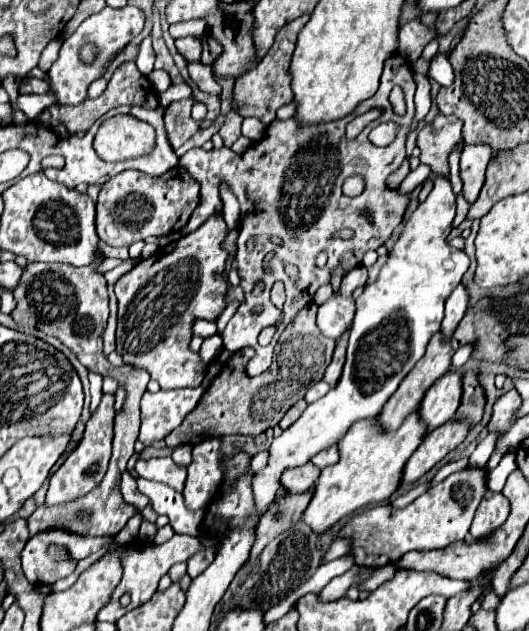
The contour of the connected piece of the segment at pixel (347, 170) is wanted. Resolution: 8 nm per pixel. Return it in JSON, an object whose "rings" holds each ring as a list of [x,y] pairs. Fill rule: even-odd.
{"rings":[[[392,55],[386,63],[384,63],[384,73],[382,73],[382,79],[380,79],[380,89],[376,91],[376,95],[372,95],[370,99],[366,99],[362,105],[358,105],[358,109],[354,111],[354,115],[346,115],[344,119],[338,119],[338,121],[330,121],[330,123],[320,123],[320,125],[312,125],[312,127],[304,127],[300,129],[296,119],[288,119],[288,121],[272,121],[266,129],[266,135],[254,143],[248,151],[244,151],[242,155],[234,153],[232,149],[228,147],[222,147],[222,149],[212,149],[212,151],[204,151],[204,149],[190,149],[186,155],[180,157],[180,167],[184,167],[186,171],[190,171],[190,175],[194,175],[194,179],[198,179],[200,183],[200,203],[198,207],[194,209],[194,215],[190,217],[190,221],[186,223],[186,227],[182,229],[184,235],[196,231],[206,219],[210,219],[210,215],[218,215],[224,207],[222,199],[220,199],[220,183],[226,181],[226,185],[230,187],[230,191],[238,197],[240,201],[240,223],[238,223],[238,231],[240,231],[240,255],[238,255],[238,277],[240,277],[240,287],[244,289],[244,295],[246,299],[238,305],[234,317],[228,321],[224,333],[222,333],[222,339],[224,339],[224,349],[232,349],[232,351],[238,351],[242,347],[252,347],[256,351],[256,357],[248,363],[248,373],[250,375],[258,375],[258,373],[264,373],[270,363],[272,363],[272,355],[274,355],[274,347],[276,347],[276,339],[278,339],[278,333],[282,333],[288,323],[292,323],[294,315],[298,315],[298,311],[302,311],[302,307],[314,303],[314,285],[320,287],[322,283],[330,283],[330,277],[332,277],[332,271],[334,269],[344,269],[344,273],[352,271],[354,267],[360,267],[362,265],[362,257],[366,251],[376,251],[378,247],[382,247],[394,233],[394,229],[402,223],[402,217],[406,213],[406,207],[408,207],[408,201],[410,201],[410,193],[400,193],[398,189],[390,189],[386,185],[386,179],[402,165],[404,157],[406,157],[406,151],[404,151],[404,143],[406,143],[406,137],[410,133],[410,125],[412,125],[412,119],[414,119],[414,113],[416,113],[416,107],[414,107],[414,79],[412,79],[412,69],[408,65],[408,61],[402,57],[402,55]],[[400,85],[406,93],[406,113],[404,115],[396,115],[392,111],[392,105],[388,101],[388,95],[392,91],[392,87]],[[374,107],[384,107],[384,115],[370,123],[356,139],[348,139],[346,137],[346,125],[356,117],[356,115],[362,115]],[[384,121],[396,121],[402,125],[398,137],[386,145],[386,147],[378,147],[374,143],[370,143],[368,135],[374,127],[378,127],[380,123]],[[352,175],[360,175],[366,183],[362,195],[358,197],[346,197],[342,193],[342,183],[352,177]],[[342,229],[350,229],[352,237],[336,237],[332,239],[332,235],[336,231],[342,231]],[[250,237],[256,237],[258,243],[254,247],[254,251],[248,251],[246,249],[246,241]],[[320,251],[328,251],[328,263],[324,267],[324,277],[320,273],[320,281],[318,281],[318,265],[316,265],[316,255]],[[284,261],[288,263],[294,263],[298,267],[298,281],[290,281],[290,277],[284,273]],[[262,279],[266,283],[266,289],[260,297],[252,297],[250,295],[250,289],[252,289],[252,283]],[[274,281],[284,281],[286,285],[286,303],[280,307],[276,307],[272,301],[270,301],[270,287]],[[262,305],[262,311],[260,313],[254,313],[254,307]],[[280,317],[284,317],[282,325],[278,327],[278,333],[274,337],[274,341],[268,345],[268,347],[260,347],[258,343],[258,335],[264,327],[268,325],[274,325]]]}

